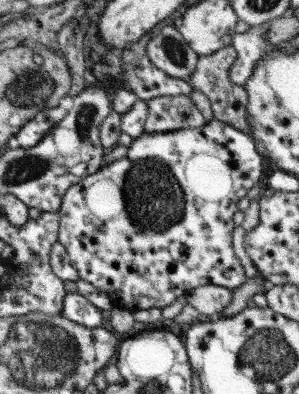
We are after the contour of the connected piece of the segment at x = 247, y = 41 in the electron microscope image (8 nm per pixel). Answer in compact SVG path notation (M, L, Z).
M267 23L261 26L251 26L244 33L233 35L230 46L236 52L236 59L228 72L228 79L235 85L244 85L250 72L257 63L271 51L271 45L266 42Z

